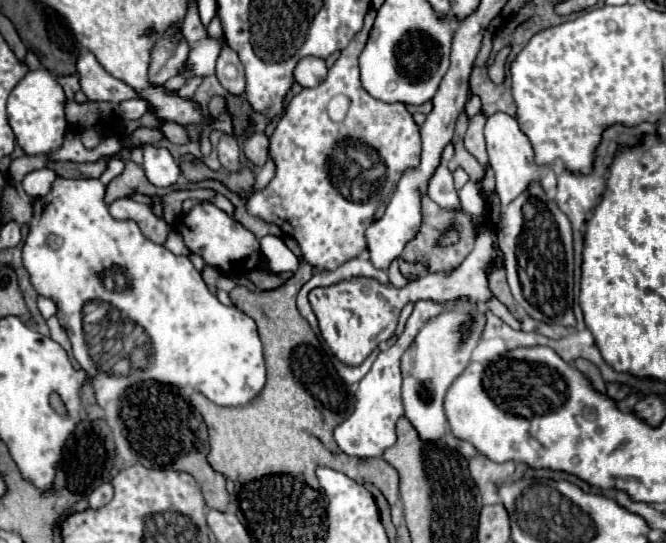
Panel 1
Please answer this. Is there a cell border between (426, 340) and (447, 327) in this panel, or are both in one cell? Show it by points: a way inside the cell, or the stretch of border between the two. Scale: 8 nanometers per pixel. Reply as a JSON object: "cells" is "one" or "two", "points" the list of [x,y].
{"cells":"one","points":[[436,337]]}

